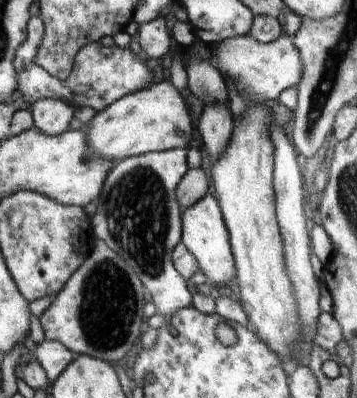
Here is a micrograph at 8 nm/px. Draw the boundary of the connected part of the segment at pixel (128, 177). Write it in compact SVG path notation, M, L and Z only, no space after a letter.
M184 147L159 152L146 152L126 158L114 164L104 180L103 192L98 196L96 215L91 218L91 226L95 237L102 240L114 253L117 253L140 278L146 291L152 296L155 314L148 318L146 324L155 329L167 326L169 319L178 311L193 307L193 295L190 294L186 282L173 266L173 249L182 241L180 207L176 197L178 184L189 170L187 150Z

